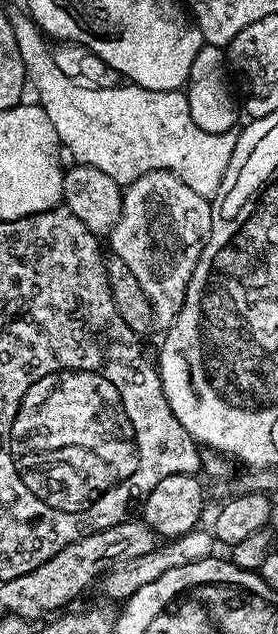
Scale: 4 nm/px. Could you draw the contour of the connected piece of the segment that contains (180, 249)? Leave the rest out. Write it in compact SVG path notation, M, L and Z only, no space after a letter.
M170 170L147 172L124 187L121 195L121 215L107 236L107 246L108 249L109 246L113 249L112 253L119 260L123 260L123 264L127 264L127 268L131 268L131 276L139 280L139 288L143 288L153 309L153 322L161 325L161 328L169 327L177 319L177 313L185 303L187 284L191 280L191 272L195 272L201 249L205 247L205 237L209 235L212 215L210 199L187 188L187 184L183 184L183 180L179 180L179 176L175 176Z

